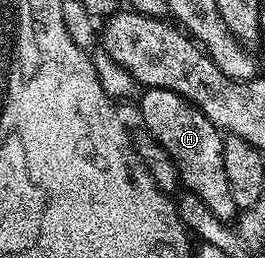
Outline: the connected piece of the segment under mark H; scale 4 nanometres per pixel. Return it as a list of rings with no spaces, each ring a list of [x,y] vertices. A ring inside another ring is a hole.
[[[146,88],[139,99],[139,115],[143,118],[142,130],[165,145],[165,153],[175,162],[180,184],[192,191],[222,223],[231,223],[236,218],[237,208],[229,181],[225,177],[225,157],[223,156],[224,132],[205,117],[197,107],[185,97],[169,89]]]

